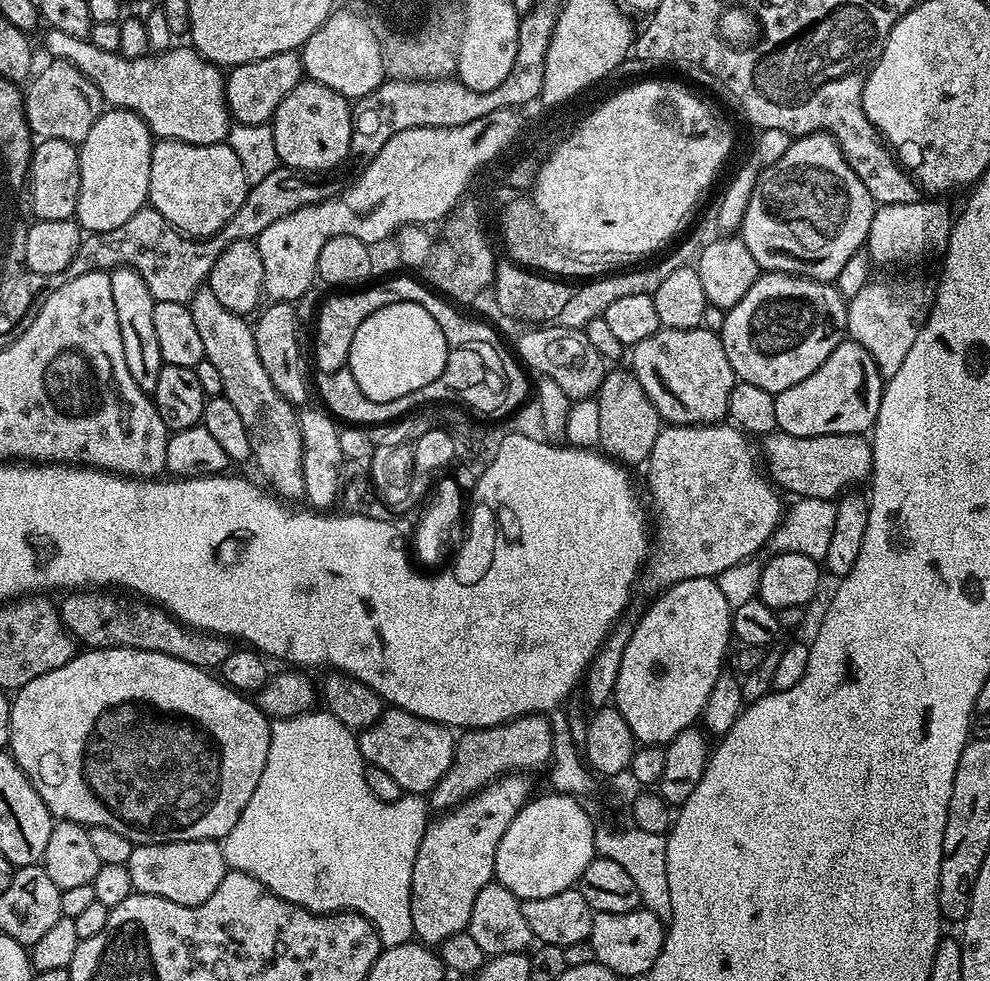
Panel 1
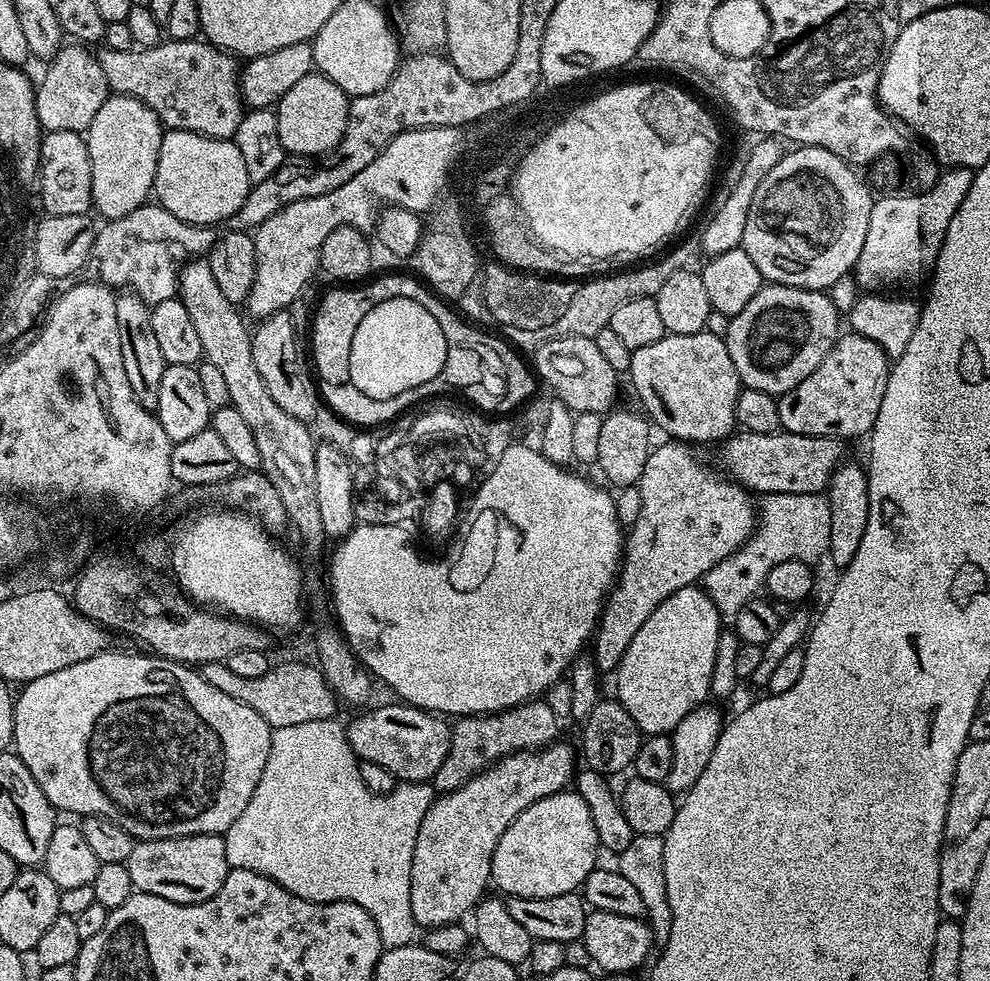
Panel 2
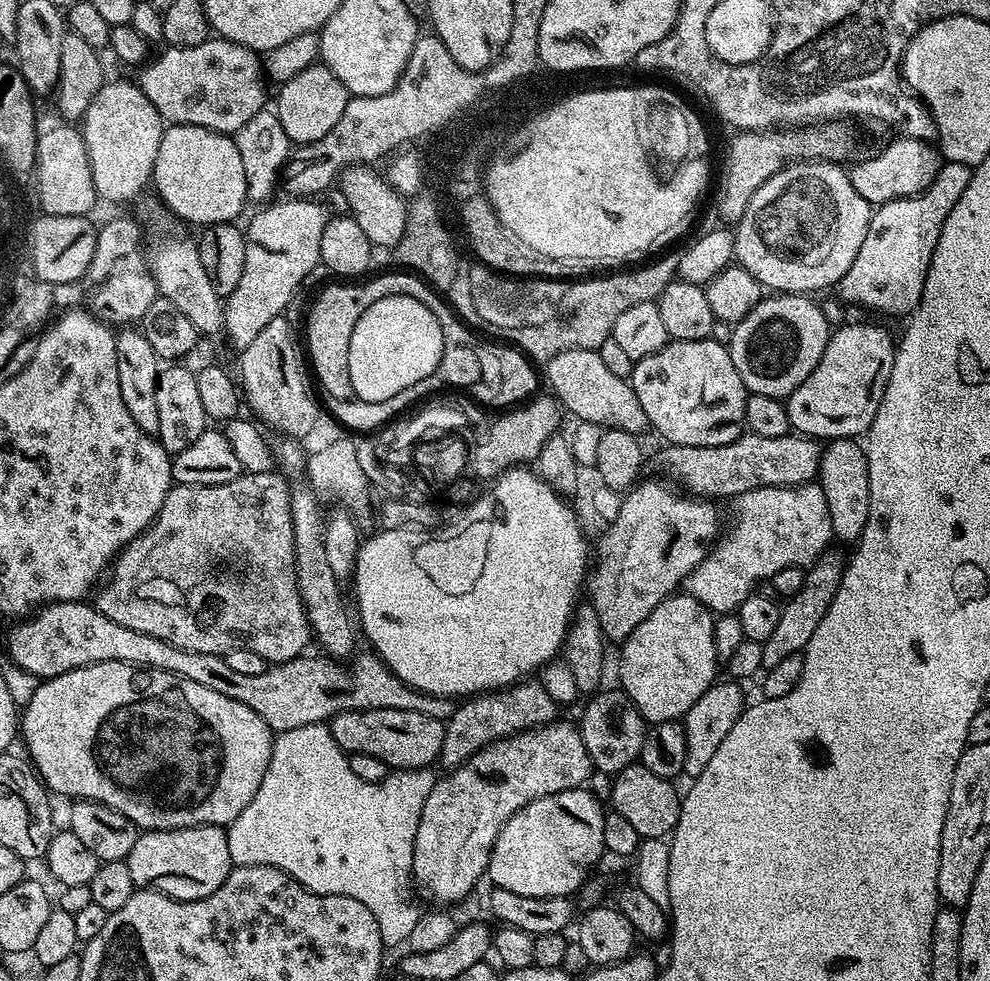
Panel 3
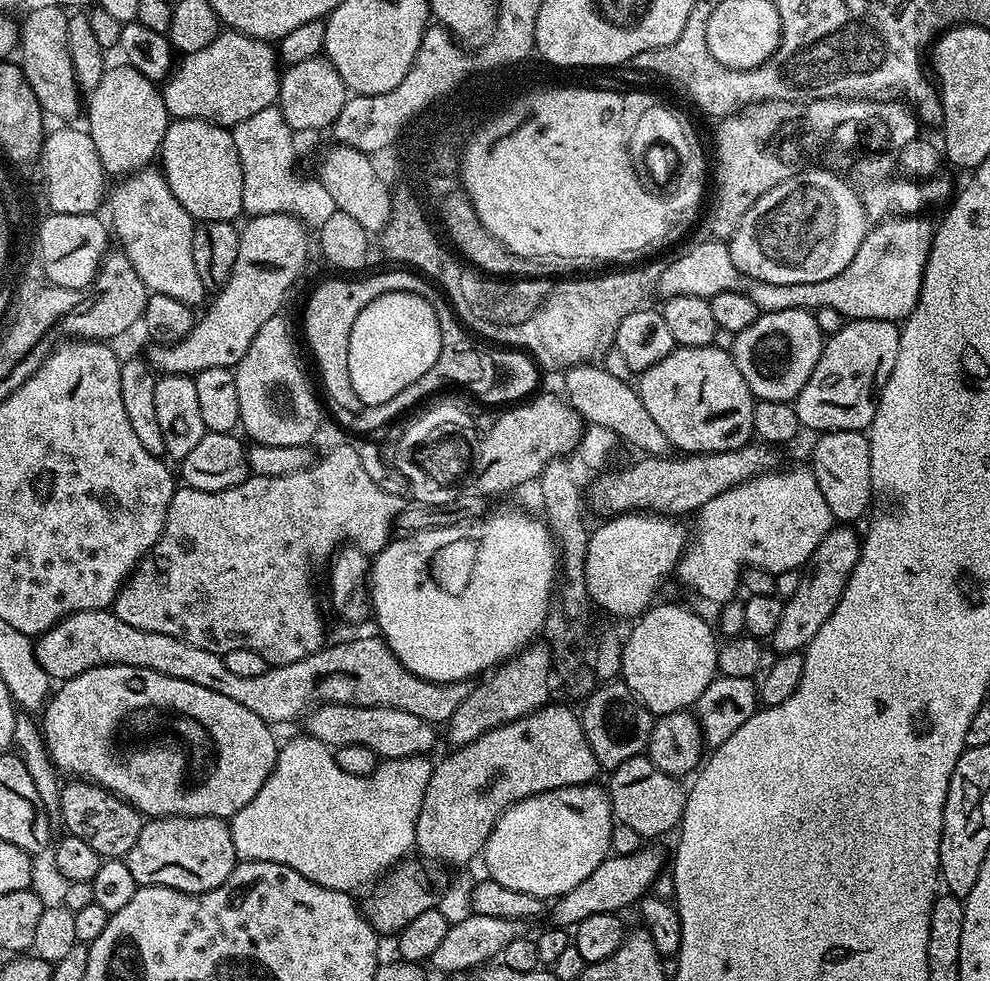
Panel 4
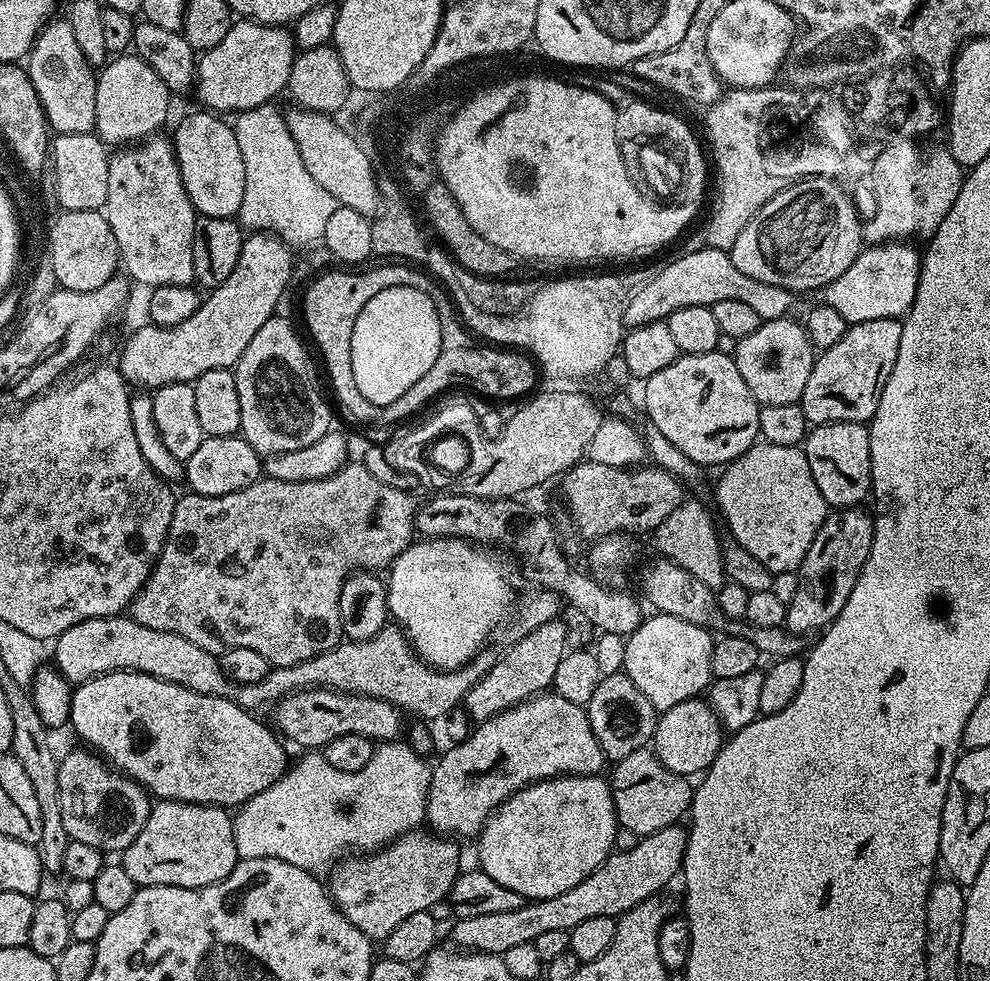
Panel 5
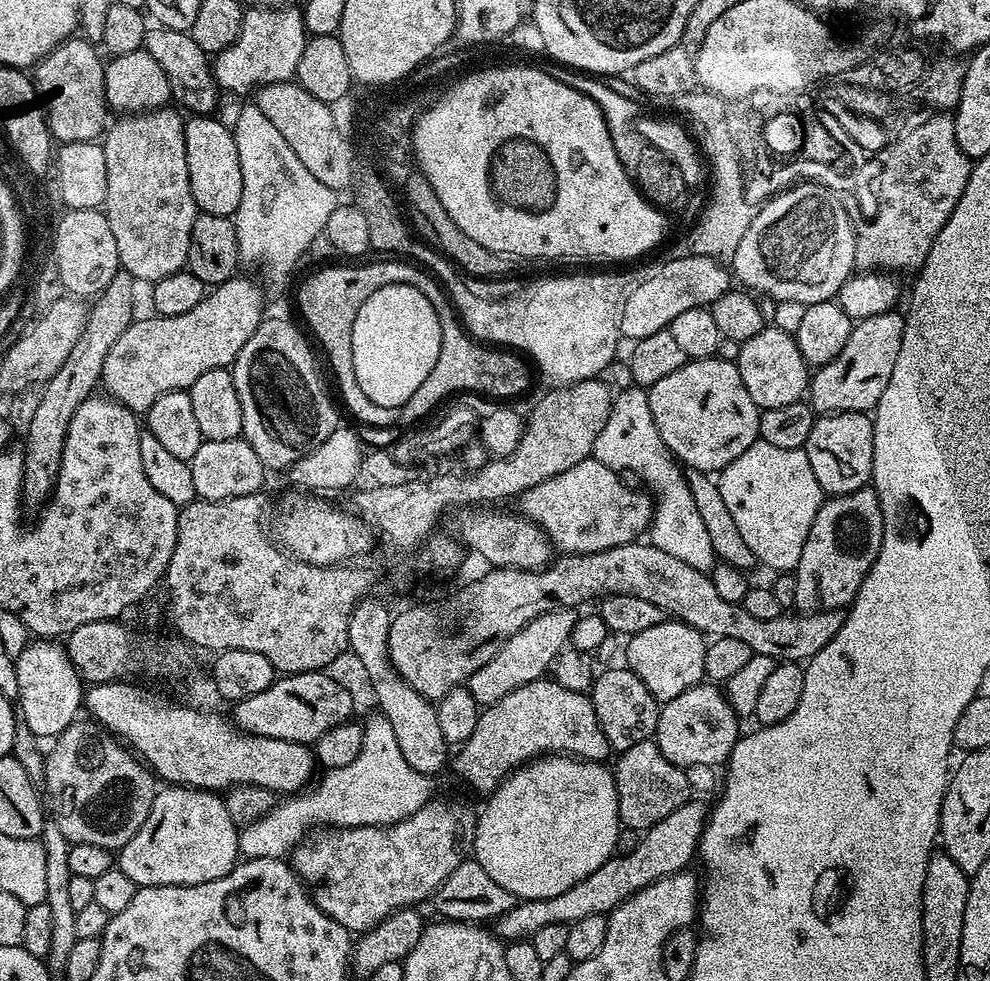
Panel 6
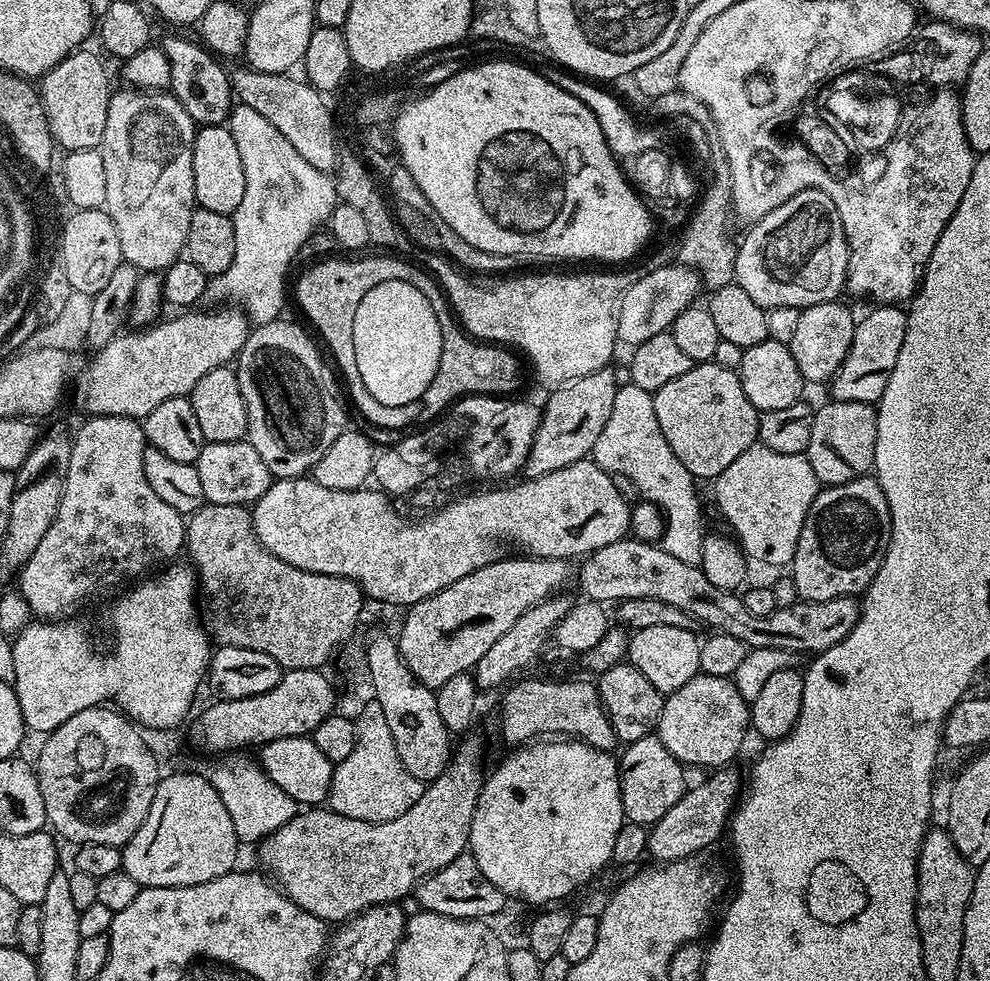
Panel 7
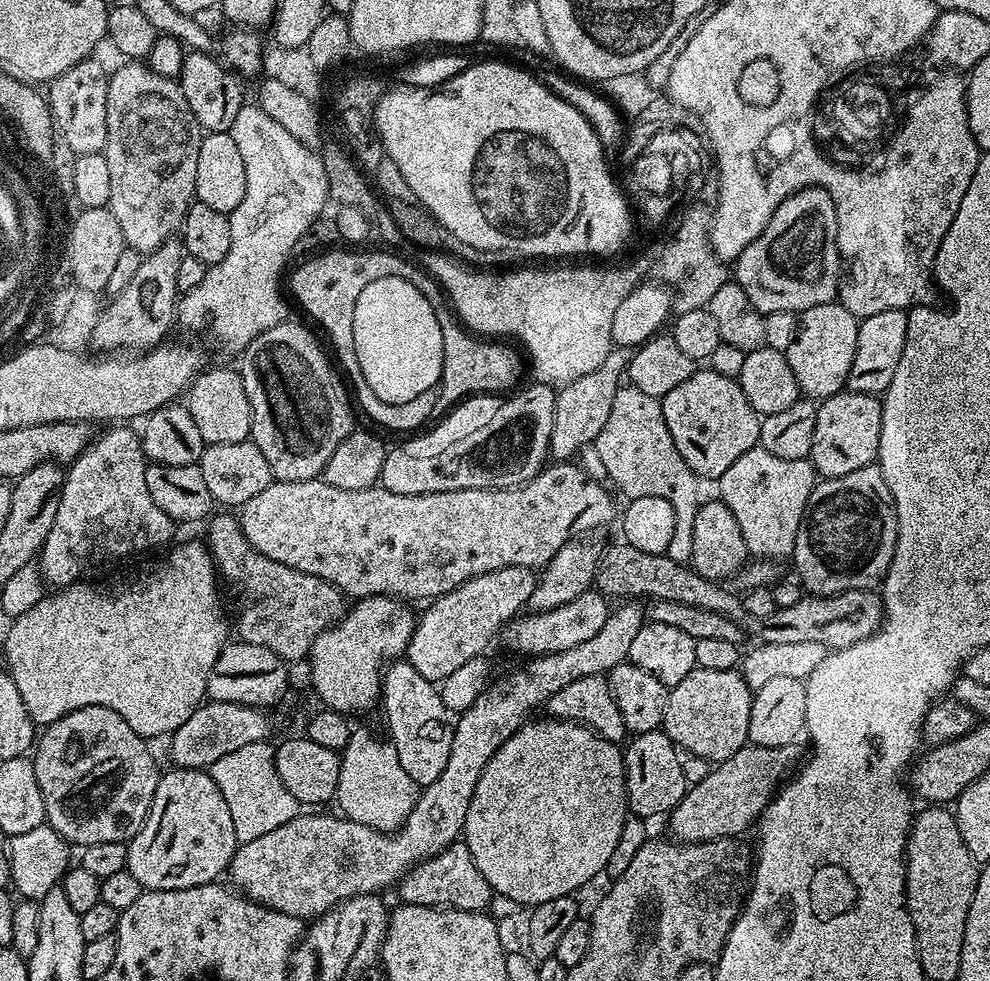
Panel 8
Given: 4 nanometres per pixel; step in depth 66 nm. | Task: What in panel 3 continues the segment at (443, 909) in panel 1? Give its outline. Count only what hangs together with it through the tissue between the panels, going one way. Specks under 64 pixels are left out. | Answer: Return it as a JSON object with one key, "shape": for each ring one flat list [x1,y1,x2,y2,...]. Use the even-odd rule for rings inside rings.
{"shape":[[563,718,487,744,465,764,441,775,434,790,430,790,430,798,426,798,426,806,422,806,422,818,418,818,418,834,414,838,412,855,412,880,424,887,430,899,440,903,437,905,452,906,448,904,466,899,475,890,476,883,485,879,494,842,510,817,538,798,585,787,593,771,592,759,590,754,586,754,586,742,582,742,579,727,575,723,567,724]]}

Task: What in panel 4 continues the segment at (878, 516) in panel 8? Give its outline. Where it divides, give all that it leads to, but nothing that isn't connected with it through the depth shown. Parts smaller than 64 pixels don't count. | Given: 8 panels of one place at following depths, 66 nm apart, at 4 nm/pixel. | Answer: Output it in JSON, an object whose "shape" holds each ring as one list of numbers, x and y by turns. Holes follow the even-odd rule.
{"shape":[[833,526,818,542,818,550,814,550,812,559,803,569,798,590,784,600,782,619,778,622,778,630,770,637,773,653,798,652,808,647,809,642,818,634,822,622,830,618,830,614,838,606,842,594,848,585,850,574,860,557,861,537,856,536,852,526]]}

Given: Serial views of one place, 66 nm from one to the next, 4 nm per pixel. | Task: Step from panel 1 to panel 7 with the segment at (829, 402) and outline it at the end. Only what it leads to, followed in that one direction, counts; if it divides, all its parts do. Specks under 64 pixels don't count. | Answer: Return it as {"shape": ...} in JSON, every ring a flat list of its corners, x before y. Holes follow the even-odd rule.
{"shape":[[894,304,873,307,873,312,856,325,850,350,830,381,831,399,842,402,866,402,875,405,894,374,894,362,898,362,898,350,902,350,902,338,906,338,907,311]]}

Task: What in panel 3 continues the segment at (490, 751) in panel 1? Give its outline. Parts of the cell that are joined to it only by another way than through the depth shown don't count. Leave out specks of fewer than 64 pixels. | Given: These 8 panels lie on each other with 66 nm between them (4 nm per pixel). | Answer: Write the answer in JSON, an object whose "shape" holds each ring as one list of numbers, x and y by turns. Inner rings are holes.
{"shape":[[524,678,511,688,493,690,477,694,465,699,461,706,453,707,452,715,444,726,442,750,438,761,439,767,451,770,465,764,470,757,478,754,487,744,495,740,505,740,519,732,528,732,532,728,540,728,543,724,551,724,557,719,556,700,536,681,536,678]]}

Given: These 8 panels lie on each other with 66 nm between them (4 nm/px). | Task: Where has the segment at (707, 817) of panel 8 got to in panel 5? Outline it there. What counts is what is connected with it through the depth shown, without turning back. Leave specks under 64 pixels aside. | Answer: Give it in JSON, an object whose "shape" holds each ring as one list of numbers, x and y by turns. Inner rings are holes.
{"shape":[[677,822,649,836,641,836,633,848,613,851,578,886,545,900,529,900,518,910,502,910,498,914,478,914,457,919,452,928,451,943,460,950,488,952,491,956,503,956,513,946,535,944,538,937,550,930,569,933,585,918,615,916,619,918,644,900,651,900,681,875,684,855,688,845,688,830]]}

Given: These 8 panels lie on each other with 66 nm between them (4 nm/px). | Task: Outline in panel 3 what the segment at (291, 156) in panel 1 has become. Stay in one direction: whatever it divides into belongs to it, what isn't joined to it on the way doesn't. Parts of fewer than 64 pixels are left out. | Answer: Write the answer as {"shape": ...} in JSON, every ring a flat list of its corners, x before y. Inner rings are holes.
{"shape":[[323,62,312,64,302,74,294,74,285,84,279,85,274,111,278,122,282,122,282,130,286,130,289,141,299,146,318,142,318,138,326,138,334,126,338,126,338,118,342,118,342,110,346,110,350,94,342,82]]}

